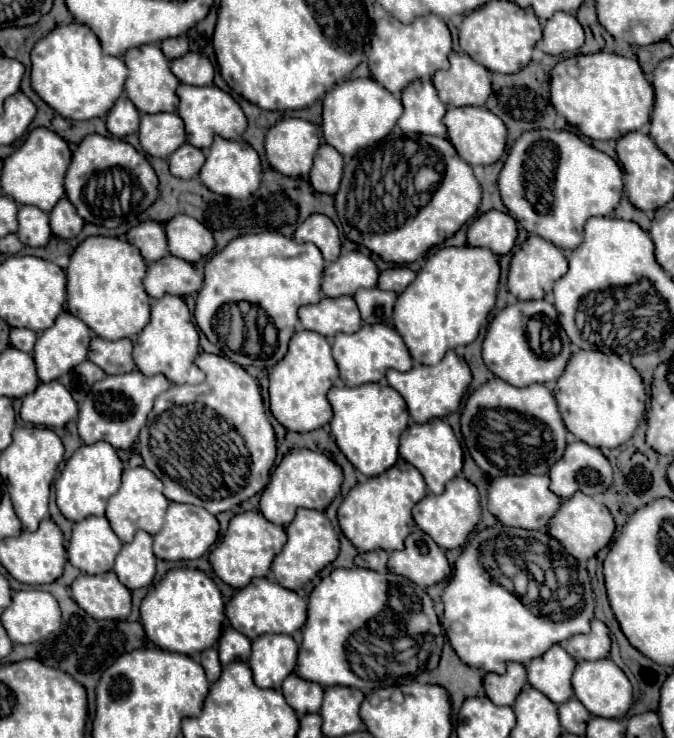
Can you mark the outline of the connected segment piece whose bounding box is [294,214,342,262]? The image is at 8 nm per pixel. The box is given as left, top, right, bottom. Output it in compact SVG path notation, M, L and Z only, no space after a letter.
M312 214L308 216L294 232L296 242L312 242L324 254L324 260L332 262L340 256L340 234L336 224L326 214Z

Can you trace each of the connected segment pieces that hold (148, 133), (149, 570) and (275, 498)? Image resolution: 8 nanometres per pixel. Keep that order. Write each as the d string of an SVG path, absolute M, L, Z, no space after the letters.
M176 112L142 114L140 118L140 146L158 158L168 158L182 142L186 142L184 120Z
M144 530L136 532L130 544L124 544L114 562L114 572L128 590L148 586L156 572L156 556L152 552L152 536Z
M314 450L290 452L276 466L268 488L262 492L260 512L272 524L288 526L300 506L302 508L314 508L314 510L326 510L326 506L340 492L342 478L344 478L342 468L334 460L330 460L326 454L314 452Z

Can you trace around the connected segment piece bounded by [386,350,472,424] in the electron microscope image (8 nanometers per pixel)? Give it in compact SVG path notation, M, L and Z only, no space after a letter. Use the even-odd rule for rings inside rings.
M448 350L444 360L436 366L424 366L424 364L416 364L412 370L408 372L396 372L396 370L388 370L386 374L388 384L400 392L400 396L406 400L408 404L408 412L414 418L414 422L422 424L424 420L430 418L446 418L448 414L456 412L460 408L462 396L468 390L468 384L472 380L470 368L466 364L466 360L462 356L458 356L454 350Z

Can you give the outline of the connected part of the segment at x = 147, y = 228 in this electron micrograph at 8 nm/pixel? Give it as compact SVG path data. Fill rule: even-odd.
M154 220L140 222L138 226L130 228L126 234L128 242L134 244L146 262L156 262L168 254L168 244L164 236L164 226Z

